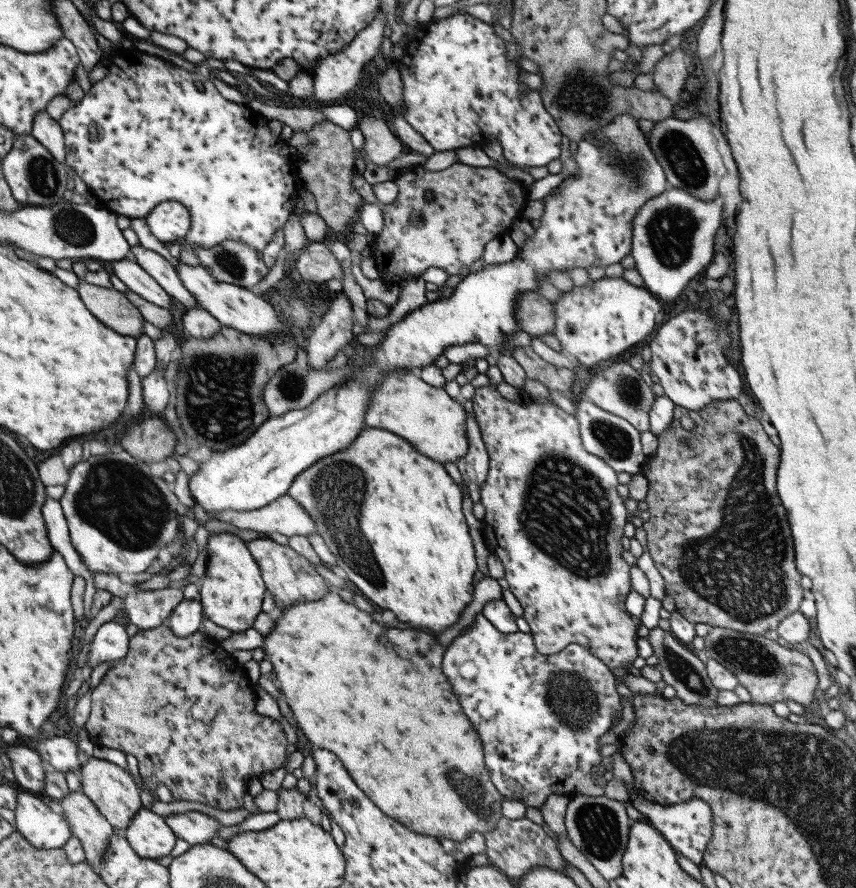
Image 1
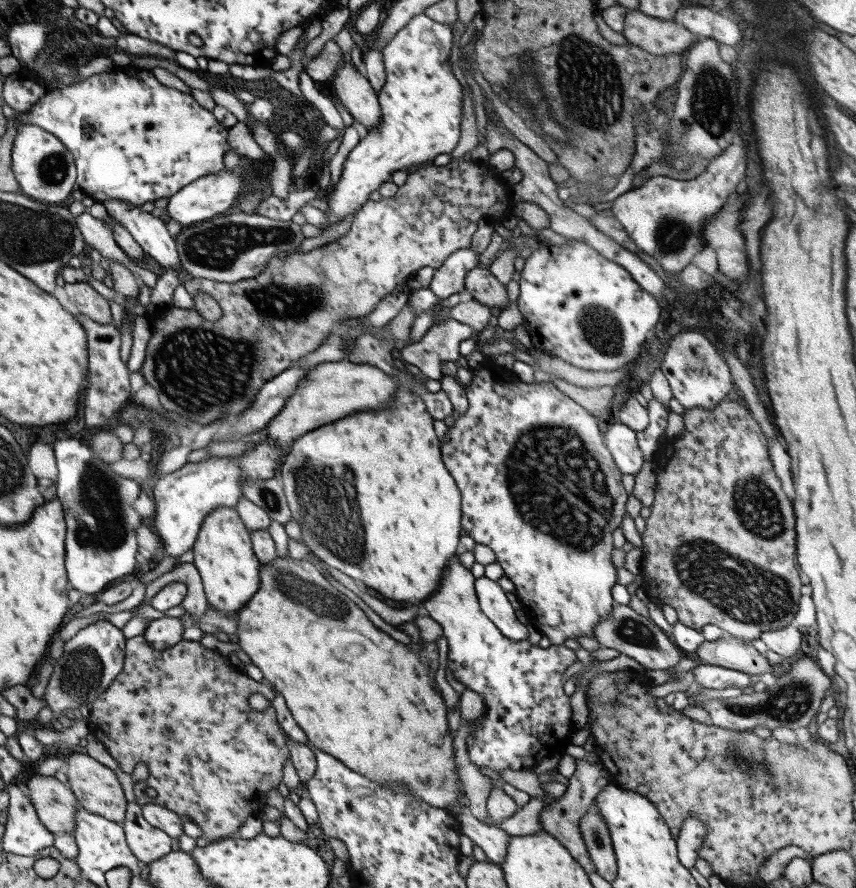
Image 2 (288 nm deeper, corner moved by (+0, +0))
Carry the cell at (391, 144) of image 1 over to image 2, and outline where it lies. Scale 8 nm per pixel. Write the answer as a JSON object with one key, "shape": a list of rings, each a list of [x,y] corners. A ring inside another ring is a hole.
{"shape":[[[343,64],[333,76],[335,100],[347,108],[357,126],[365,126],[367,132],[375,132],[381,126],[381,106],[377,92],[371,90],[367,78],[363,78],[353,64]]]}

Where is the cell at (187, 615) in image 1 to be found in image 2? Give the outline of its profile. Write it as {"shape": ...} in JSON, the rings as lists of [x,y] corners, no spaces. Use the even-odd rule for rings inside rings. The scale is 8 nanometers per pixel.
{"shape":[[[165,616],[165,618],[159,618],[159,620],[147,622],[143,636],[155,650],[163,650],[163,648],[171,648],[173,644],[181,642],[185,628],[187,626],[183,624],[181,618]]]}

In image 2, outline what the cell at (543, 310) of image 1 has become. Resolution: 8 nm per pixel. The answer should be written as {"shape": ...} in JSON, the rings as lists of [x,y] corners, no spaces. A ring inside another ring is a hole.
{"shape":[[[473,268],[465,276],[465,296],[471,296],[477,304],[485,306],[487,310],[505,310],[511,306],[509,294],[501,282],[497,282],[495,276],[491,276],[489,270]]]}

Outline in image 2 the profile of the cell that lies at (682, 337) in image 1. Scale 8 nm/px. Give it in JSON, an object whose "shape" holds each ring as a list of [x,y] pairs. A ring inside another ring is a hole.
{"shape":[[[699,330],[677,332],[667,344],[667,350],[665,350],[663,360],[659,364],[659,370],[665,378],[665,382],[669,384],[673,398],[685,410],[695,408],[695,406],[715,408],[723,398],[727,398],[727,392],[731,388],[735,388],[725,358],[715,348],[713,338],[703,330],[701,332]]]}

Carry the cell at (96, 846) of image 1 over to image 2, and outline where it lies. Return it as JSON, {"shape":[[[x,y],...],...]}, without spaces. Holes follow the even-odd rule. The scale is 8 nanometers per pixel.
{"shape":[[[33,776],[27,782],[29,800],[41,824],[53,834],[73,834],[75,814],[79,810],[77,798],[55,778]]]}

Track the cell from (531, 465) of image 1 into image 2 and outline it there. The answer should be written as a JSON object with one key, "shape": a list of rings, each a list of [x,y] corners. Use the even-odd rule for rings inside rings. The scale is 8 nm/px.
{"shape":[[[483,362],[481,368],[471,370],[471,382],[465,386],[465,396],[467,396],[469,408],[465,416],[455,416],[453,428],[447,432],[445,440],[441,442],[441,454],[443,454],[445,468],[449,470],[449,474],[453,476],[461,492],[461,526],[467,530],[467,542],[485,544],[495,552],[497,564],[503,568],[503,574],[515,584],[515,594],[521,600],[523,610],[535,618],[541,636],[547,638],[551,646],[563,646],[563,642],[569,638],[575,638],[575,640],[581,636],[595,638],[595,626],[601,624],[603,620],[609,620],[615,606],[611,588],[617,584],[617,568],[611,564],[611,550],[613,550],[611,532],[615,528],[621,528],[621,520],[627,514],[625,504],[629,498],[629,494],[625,492],[621,484],[621,472],[615,466],[603,442],[603,432],[601,432],[603,418],[587,412],[581,404],[577,404],[573,398],[565,396],[561,390],[553,388],[545,380],[539,378],[533,384],[523,384],[517,380],[513,372],[505,372],[493,362],[489,364]]]}

